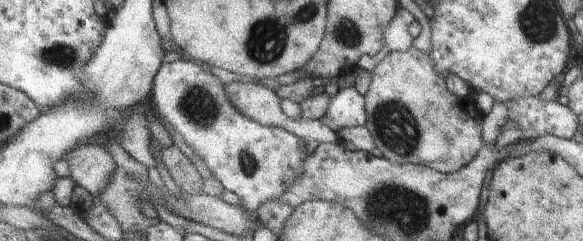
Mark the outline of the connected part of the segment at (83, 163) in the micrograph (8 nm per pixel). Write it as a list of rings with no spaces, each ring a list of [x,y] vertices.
[[[82,143],[67,154],[65,160],[77,185],[87,189],[95,197],[113,181],[119,169],[106,145]]]

